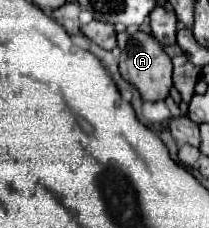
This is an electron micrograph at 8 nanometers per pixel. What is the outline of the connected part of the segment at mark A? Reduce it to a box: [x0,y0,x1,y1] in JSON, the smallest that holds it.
[117,32,173,100]

